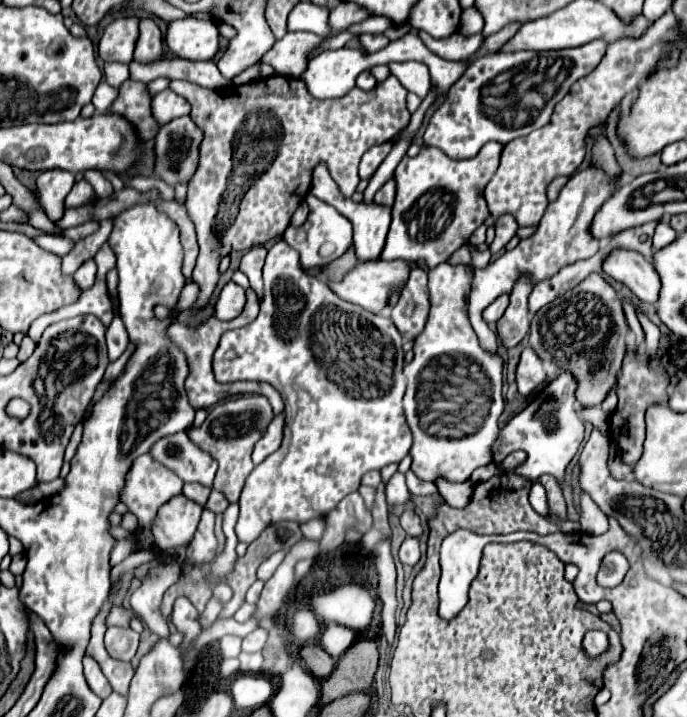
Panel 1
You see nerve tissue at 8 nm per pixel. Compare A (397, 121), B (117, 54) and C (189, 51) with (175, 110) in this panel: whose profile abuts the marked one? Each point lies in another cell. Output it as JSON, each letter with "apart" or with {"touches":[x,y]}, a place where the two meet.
{"A":{"touches":[182,97]},"B":"apart","C":"apart"}

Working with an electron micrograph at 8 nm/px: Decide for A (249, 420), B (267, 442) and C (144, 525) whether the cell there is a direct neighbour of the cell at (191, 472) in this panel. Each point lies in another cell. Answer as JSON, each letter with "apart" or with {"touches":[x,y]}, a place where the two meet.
{"A":{"touches":[206,453]},"B":"apart","C":{"touches":[166,467]}}

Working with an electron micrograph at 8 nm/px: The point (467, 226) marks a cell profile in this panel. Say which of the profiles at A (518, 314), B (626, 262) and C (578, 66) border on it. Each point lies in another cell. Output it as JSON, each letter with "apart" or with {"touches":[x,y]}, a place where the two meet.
{"A":"apart","B":"apart","C":{"touches":[463,158]}}

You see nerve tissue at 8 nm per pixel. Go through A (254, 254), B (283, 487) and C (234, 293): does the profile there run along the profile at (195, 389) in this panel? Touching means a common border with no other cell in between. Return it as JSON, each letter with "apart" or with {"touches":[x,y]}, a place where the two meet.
{"A":{"touches":[255,293]},"B":{"touches":[219,343]},"C":{"touches":[238,314]}}

